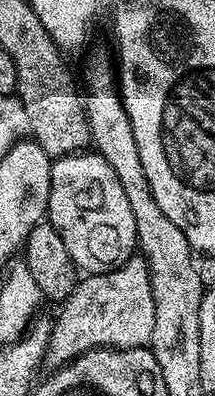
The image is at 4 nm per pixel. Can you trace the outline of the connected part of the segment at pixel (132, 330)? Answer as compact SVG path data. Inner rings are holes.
M136 254L129 262L112 272L97 272L87 274L76 283L71 295L62 301L63 313L54 317L51 337L47 347L46 363L52 369L59 369L69 360L75 360L94 348L146 348L153 338L153 320L155 318L155 302L153 300L153 286L151 285L151 271L142 255Z

